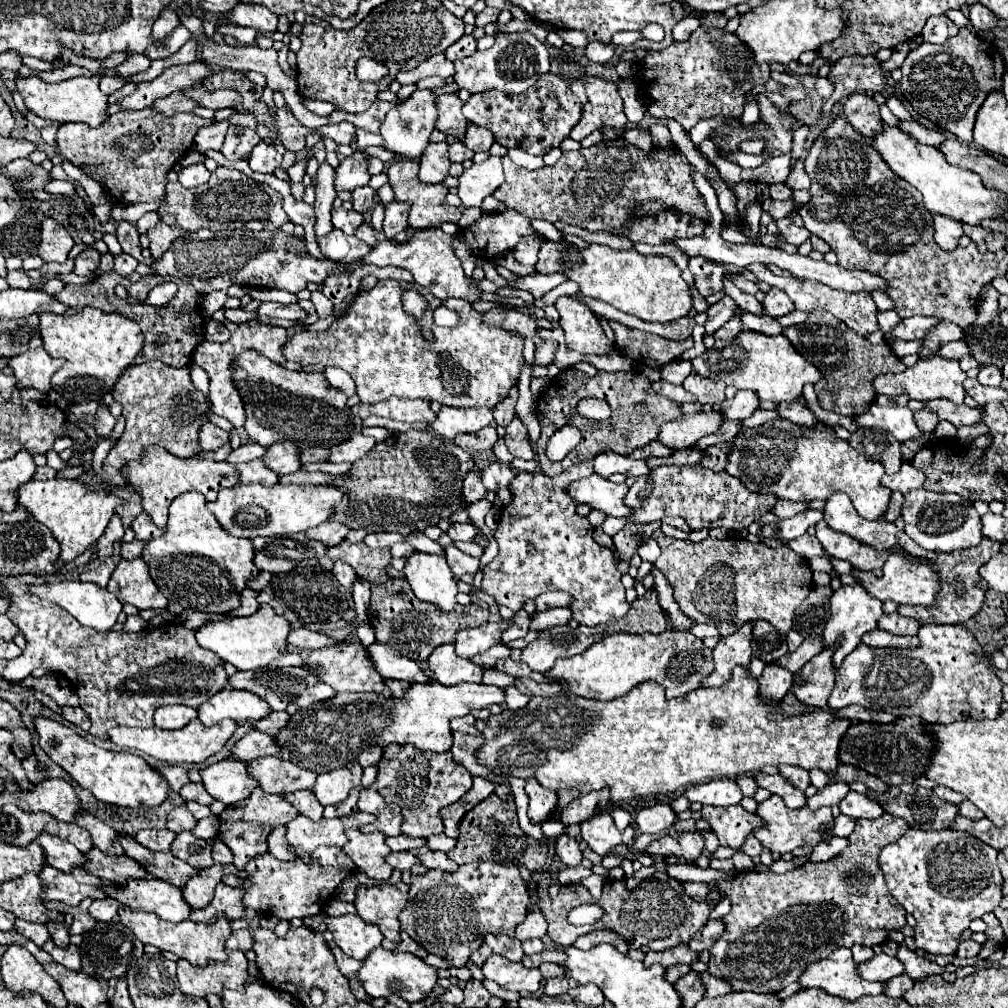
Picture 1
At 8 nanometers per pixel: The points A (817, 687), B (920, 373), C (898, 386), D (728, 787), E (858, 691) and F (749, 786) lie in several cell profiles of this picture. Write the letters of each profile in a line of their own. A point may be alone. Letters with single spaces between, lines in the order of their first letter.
A
B C
D
E
F

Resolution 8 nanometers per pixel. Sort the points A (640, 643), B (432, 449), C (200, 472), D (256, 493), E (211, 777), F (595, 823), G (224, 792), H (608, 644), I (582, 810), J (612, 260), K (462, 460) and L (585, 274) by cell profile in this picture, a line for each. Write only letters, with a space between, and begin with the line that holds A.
A H
B K
C
D
E G
F
I
J L

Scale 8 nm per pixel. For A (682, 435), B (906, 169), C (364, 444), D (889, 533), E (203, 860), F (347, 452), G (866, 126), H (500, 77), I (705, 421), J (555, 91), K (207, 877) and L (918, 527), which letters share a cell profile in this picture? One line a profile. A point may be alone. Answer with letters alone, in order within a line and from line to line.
A I
B
C F
D
E
G
H
J
K
L

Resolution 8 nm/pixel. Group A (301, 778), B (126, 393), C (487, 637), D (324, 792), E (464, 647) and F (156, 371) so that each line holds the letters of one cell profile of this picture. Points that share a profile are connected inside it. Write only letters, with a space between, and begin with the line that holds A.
A
B F
C E
D

